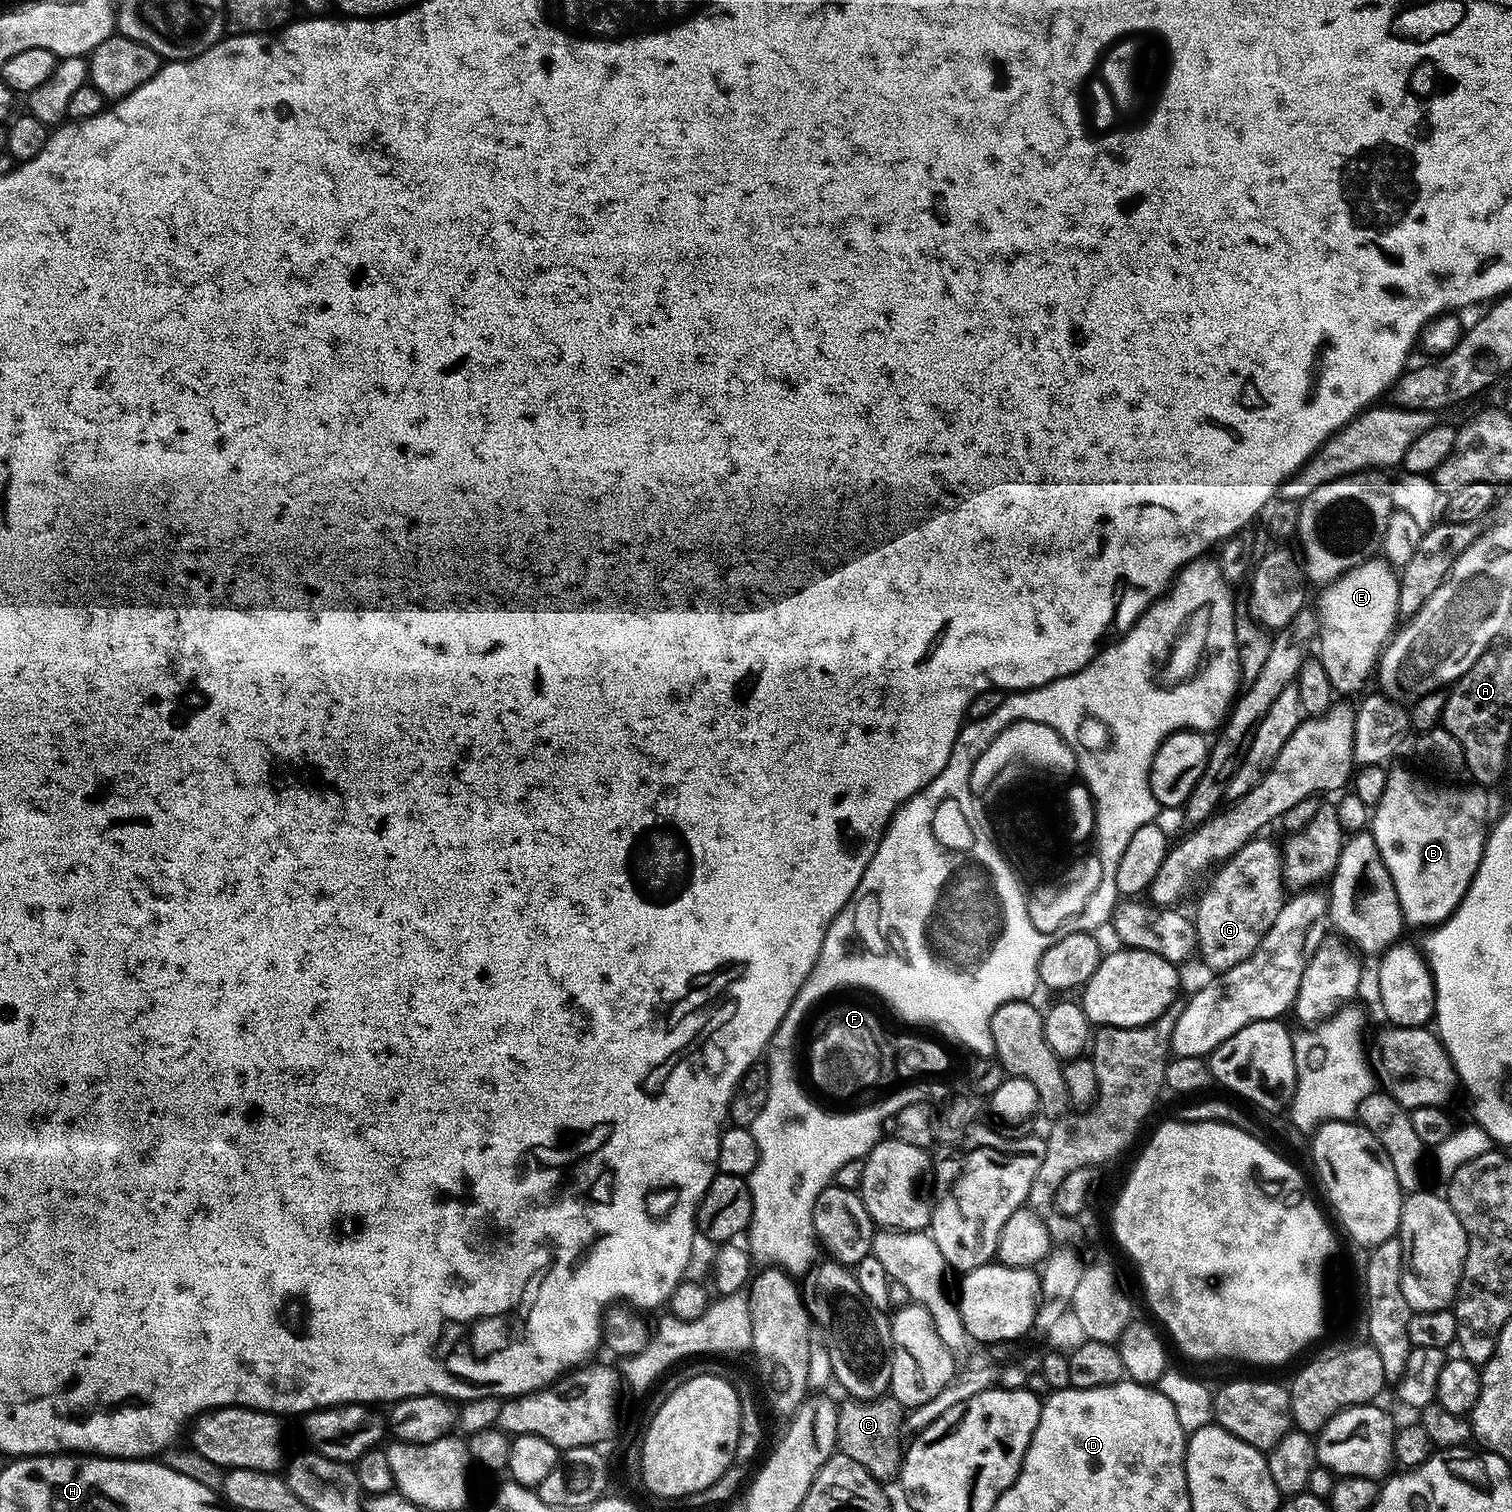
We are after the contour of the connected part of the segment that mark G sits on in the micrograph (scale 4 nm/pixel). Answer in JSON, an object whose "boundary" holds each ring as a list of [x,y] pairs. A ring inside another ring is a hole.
{"boundary":[[[1257,838],[1242,846],[1215,869],[1194,911],[1198,956],[1204,959],[1206,967],[1213,968],[1213,973],[1225,972],[1238,966],[1238,962],[1248,960],[1266,930],[1274,926],[1274,918],[1278,918],[1278,910],[1284,905],[1286,881],[1282,852],[1274,841],[1263,839]]]}

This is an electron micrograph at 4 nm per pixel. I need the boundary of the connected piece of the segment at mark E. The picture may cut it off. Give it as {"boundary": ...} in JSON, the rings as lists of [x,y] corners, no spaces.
{"boundary":[[[1383,558],[1367,560],[1332,584],[1319,589],[1318,645],[1320,665],[1332,683],[1333,693],[1365,691],[1364,683],[1373,679],[1381,652],[1397,631],[1400,616],[1400,577]]]}

